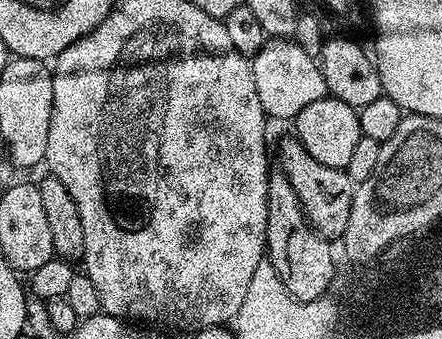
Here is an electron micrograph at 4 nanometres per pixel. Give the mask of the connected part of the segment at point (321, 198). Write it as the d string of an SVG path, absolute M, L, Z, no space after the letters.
M289 137L275 147L275 159L279 162L279 170L291 181L291 189L295 189L295 197L299 197L299 205L307 217L307 221L317 234L323 238L336 241L344 236L351 217L353 192L355 184L351 181L348 170L331 169L331 165L319 165L307 149L296 137Z

